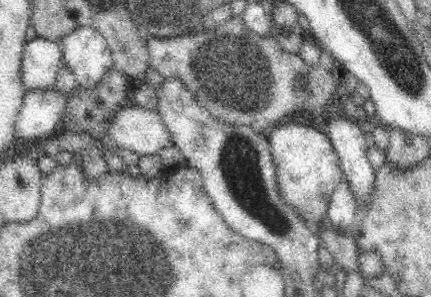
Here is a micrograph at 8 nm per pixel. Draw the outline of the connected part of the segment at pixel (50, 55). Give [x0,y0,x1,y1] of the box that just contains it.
[21,37,64,91]

